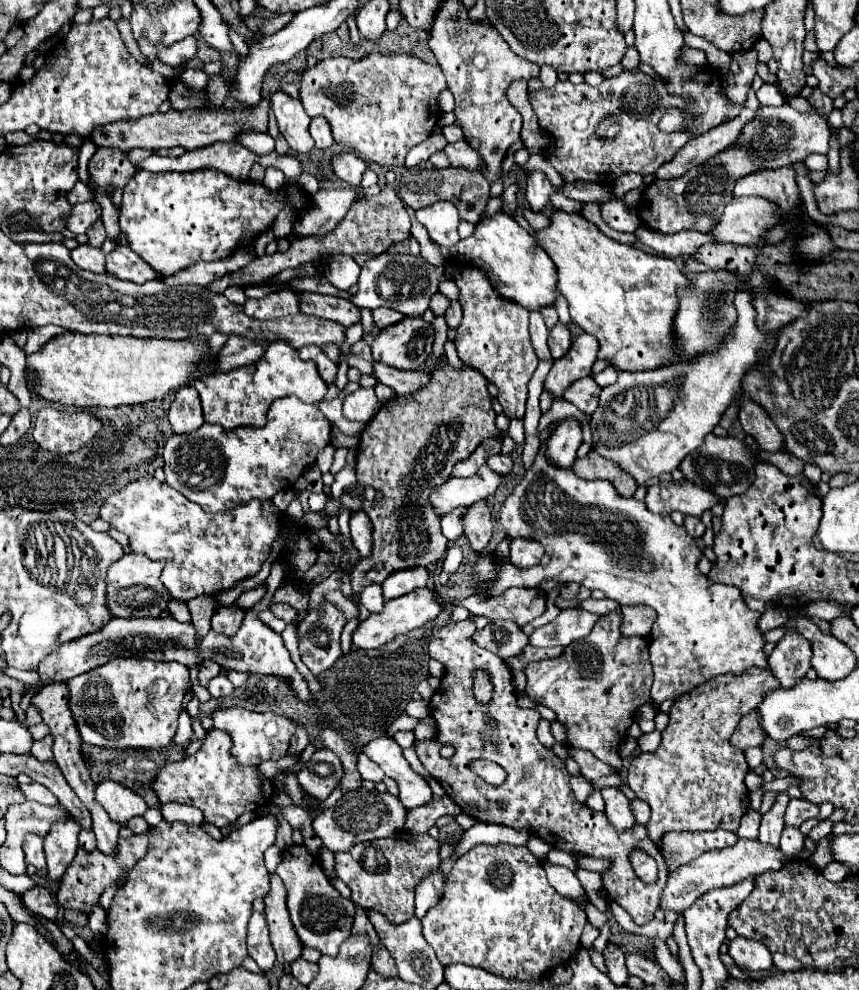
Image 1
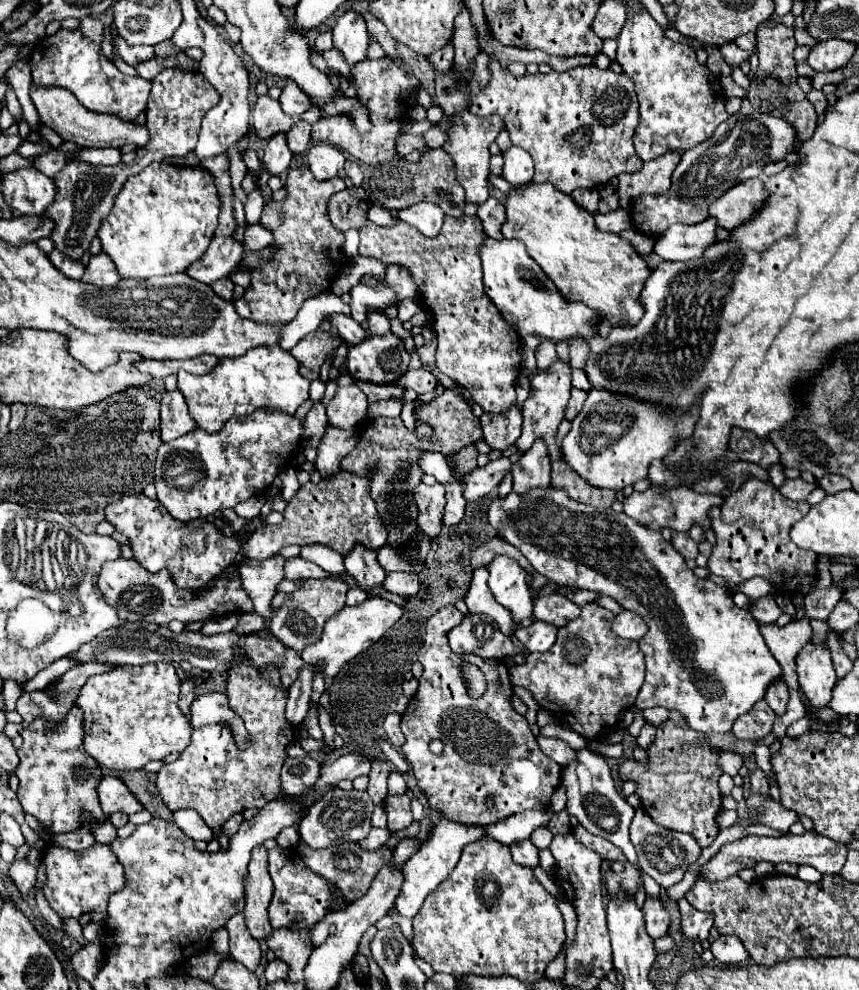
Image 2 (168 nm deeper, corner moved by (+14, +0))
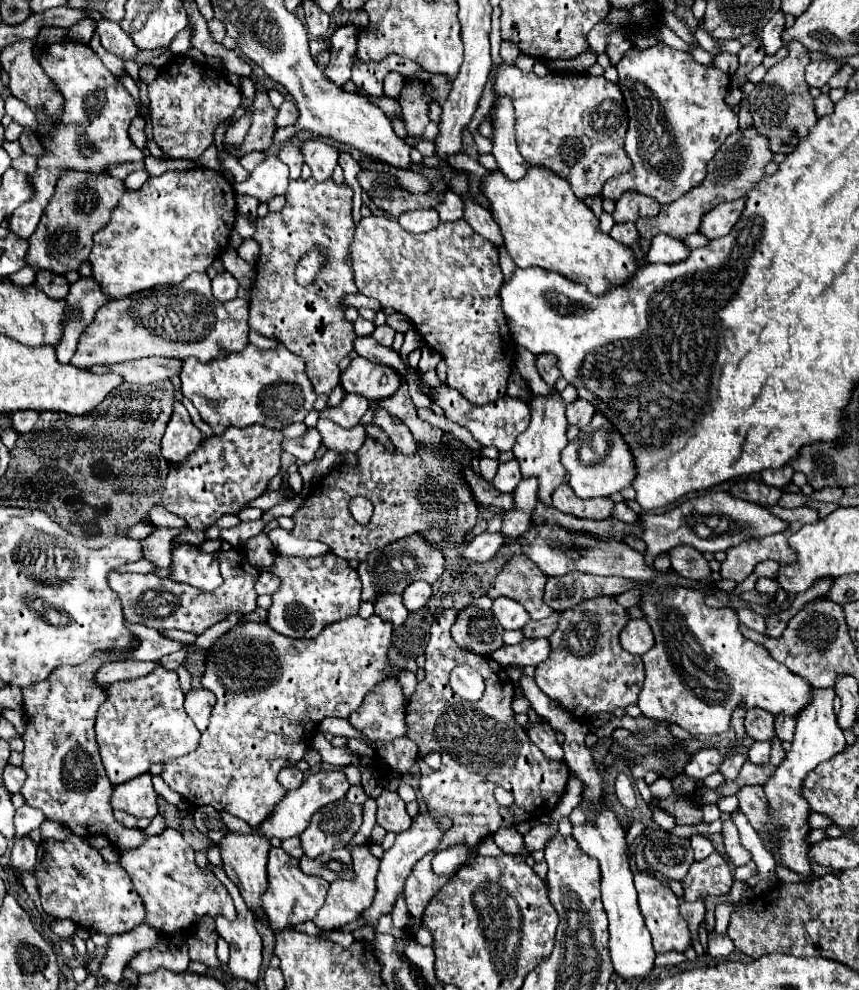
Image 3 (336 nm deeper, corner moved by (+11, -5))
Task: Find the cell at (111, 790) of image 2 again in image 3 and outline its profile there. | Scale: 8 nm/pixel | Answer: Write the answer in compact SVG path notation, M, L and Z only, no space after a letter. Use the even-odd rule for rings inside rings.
M140 775L130 779L122 785L116 785L112 791L112 809L126 811L134 817L148 817L152 819L158 813L156 805L156 791L152 787L150 775Z

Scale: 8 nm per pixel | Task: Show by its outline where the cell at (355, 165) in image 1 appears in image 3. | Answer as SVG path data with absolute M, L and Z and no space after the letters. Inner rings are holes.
M308 141L302 145L304 161L312 169L312 177L316 181L326 181L332 177L338 165L338 151L324 141Z

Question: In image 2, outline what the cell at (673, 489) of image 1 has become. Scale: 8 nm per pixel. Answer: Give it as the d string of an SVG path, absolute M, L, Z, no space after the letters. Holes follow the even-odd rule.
M679 486L671 490L661 490L661 488L649 488L645 492L633 492L629 498L623 502L623 510L627 516L637 520L641 526L647 526L651 530L661 532L663 528L675 530L675 532L689 532L691 526L701 526L703 530L711 530L711 520L709 520L709 508L719 506L723 502L721 496L717 494L699 494L691 488Z

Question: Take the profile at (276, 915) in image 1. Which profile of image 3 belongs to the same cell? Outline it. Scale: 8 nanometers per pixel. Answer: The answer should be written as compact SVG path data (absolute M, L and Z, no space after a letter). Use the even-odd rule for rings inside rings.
M256 829L250 835L242 835L236 831L228 831L218 845L222 851L222 861L224 861L224 871L232 879L232 883L240 889L240 895L244 903L248 905L250 913L254 915L256 921L266 919L266 911L262 907L262 895L268 891L268 873L266 873L266 863L268 863L268 851L270 851L270 841L256 835Z

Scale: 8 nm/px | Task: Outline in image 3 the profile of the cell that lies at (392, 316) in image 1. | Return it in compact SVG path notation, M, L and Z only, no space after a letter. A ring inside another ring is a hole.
M380 325L380 327L376 327L374 329L374 333L372 333L372 337L380 343L380 345L384 345L384 347L392 347L392 341L394 341L394 329L392 327L388 327L388 325Z

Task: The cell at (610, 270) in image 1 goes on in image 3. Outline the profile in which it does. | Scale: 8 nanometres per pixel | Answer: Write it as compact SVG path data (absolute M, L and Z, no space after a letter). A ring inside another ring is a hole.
M528 167L528 175L524 179L508 181L504 179L504 173L496 169L482 181L482 191L492 203L494 221L498 223L504 245L518 267L542 267L546 271L556 271L572 283L586 285L592 295L602 295L612 287L622 287L634 277L638 269L634 249L616 243L610 235L602 233L598 217L578 197L574 197L568 183L564 183L564 179L560 179L558 175L552 175L552 171Z

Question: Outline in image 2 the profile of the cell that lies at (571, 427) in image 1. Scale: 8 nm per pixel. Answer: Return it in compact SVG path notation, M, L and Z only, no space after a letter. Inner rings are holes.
M537 440L529 452L525 452L519 462L511 468L513 474L513 492L525 494L531 488L549 486L551 462L547 454L547 446L543 440Z

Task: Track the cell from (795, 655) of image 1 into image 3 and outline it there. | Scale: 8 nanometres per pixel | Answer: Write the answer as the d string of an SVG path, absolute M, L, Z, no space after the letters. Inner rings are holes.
M776 715L776 737L782 741L792 741L796 719L790 715Z

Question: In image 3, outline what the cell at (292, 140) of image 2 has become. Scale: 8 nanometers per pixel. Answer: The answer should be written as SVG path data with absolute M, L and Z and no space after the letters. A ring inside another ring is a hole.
M286 143L286 145L280 147L278 157L290 167L290 179L298 179L300 177L300 169L304 165L304 155L302 155L300 147L294 145L294 143Z

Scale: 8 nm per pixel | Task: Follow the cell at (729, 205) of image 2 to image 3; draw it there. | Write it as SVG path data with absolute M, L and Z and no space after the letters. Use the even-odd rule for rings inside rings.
M736 199L732 203L720 203L716 211L710 211L708 215L704 215L700 233L704 233L708 239L718 239L718 237L728 235L734 223L740 219L744 211L744 203L746 199Z

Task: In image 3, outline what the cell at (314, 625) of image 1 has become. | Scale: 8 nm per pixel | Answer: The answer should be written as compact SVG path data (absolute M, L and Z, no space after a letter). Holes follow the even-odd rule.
M332 553L316 559L278 555L270 571L282 579L280 589L272 595L272 607L268 609L268 625L280 635L292 639L314 639L326 625L358 613L360 575L346 559Z

